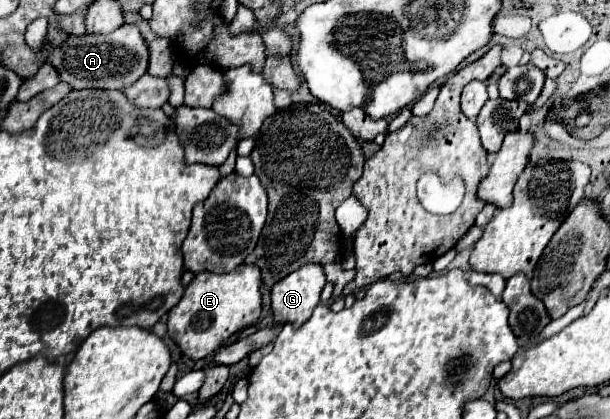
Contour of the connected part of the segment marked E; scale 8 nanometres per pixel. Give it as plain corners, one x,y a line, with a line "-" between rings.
242,263
230,273
196,273
184,289
182,299
168,313
168,335
180,345
182,353
194,361
220,349
230,335
254,323
262,313
260,269

